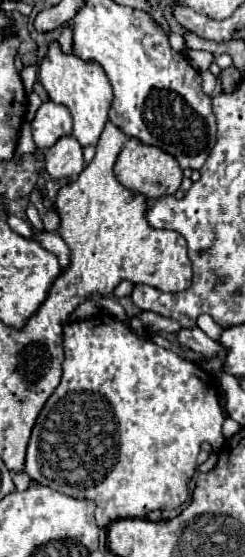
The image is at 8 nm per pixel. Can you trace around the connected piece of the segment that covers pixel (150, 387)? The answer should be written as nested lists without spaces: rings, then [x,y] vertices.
[[[98,313],[92,319],[86,321],[70,321],[64,325],[64,363],[62,363],[62,381],[58,389],[50,395],[46,401],[44,409],[40,411],[36,425],[32,429],[32,437],[28,443],[30,453],[26,451],[26,463],[24,471],[38,481],[40,485],[52,487],[64,495],[76,497],[76,499],[94,499],[98,505],[96,511],[96,523],[98,527],[106,529],[110,523],[118,519],[132,519],[132,517],[146,517],[154,509],[178,509],[186,499],[188,499],[188,483],[196,471],[196,457],[200,453],[200,445],[207,442],[211,444],[213,450],[218,452],[224,445],[224,435],[222,435],[222,423],[224,423],[224,413],[218,403],[218,383],[212,375],[208,375],[202,367],[198,367],[194,361],[182,359],[170,349],[164,349],[156,343],[144,341],[138,335],[134,335],[124,323],[116,321],[114,317],[106,313]]]

